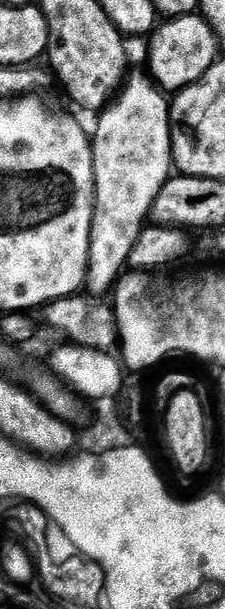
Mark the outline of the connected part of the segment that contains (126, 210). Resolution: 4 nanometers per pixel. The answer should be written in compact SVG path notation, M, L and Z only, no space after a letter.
M147 72L134 73L111 102L113 105L101 115L96 133L94 129L90 137L96 180L96 210L90 231L86 289L96 297L104 297L107 293L109 296L115 290L117 281L129 264L131 251L151 218L158 191L162 191L174 173L169 98L157 88Z

